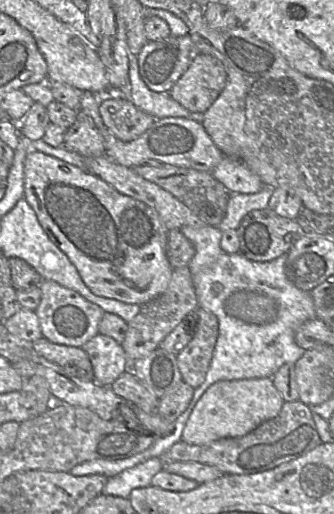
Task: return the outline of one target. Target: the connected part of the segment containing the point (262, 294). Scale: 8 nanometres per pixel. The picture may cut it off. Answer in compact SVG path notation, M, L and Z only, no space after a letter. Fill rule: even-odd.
M223 252L213 265L193 276L192 283L198 307L216 316L218 320L218 337L207 376L204 382L198 388L195 388L187 409L175 420L174 430L170 434L157 439L147 450L139 454L120 460L98 459L86 461L74 466L69 473L74 476L101 474L110 478L151 458L160 458L174 444L182 441L184 427L196 403L211 385L221 380L272 378L281 366L294 364L300 359L306 350L296 344L296 332L304 323L316 319L316 315L310 292L298 289L287 278L285 273L286 259L287 253L272 261L254 262L239 253L225 254Z

